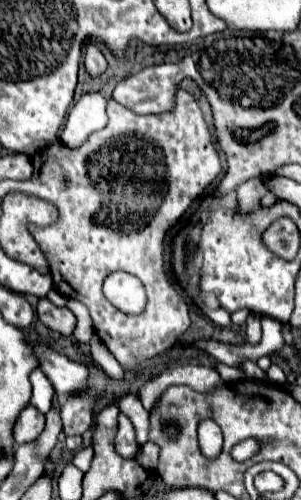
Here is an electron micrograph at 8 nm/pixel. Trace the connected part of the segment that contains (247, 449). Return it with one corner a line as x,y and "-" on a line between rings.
252,438
252,440
242,440
242,442
238,442
238,444
232,448
232,458
234,458
236,462
246,462
246,460
250,460
252,456
256,456
256,454
260,452
260,448
262,448
262,442
256,440
256,438

